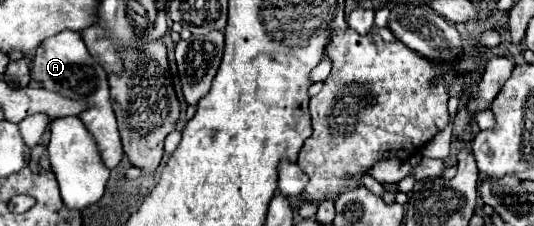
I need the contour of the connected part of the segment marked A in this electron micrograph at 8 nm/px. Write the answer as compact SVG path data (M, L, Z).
M60 31L56 35L48 37L34 53L30 75L32 75L32 81L40 83L40 87L44 87L44 89L56 91L68 99L86 103L86 109L78 117L82 119L82 123L90 131L90 135L94 137L104 165L108 169L114 169L122 159L122 143L120 143L120 135L116 129L116 115L114 115L114 109L110 103L110 95L106 97L106 91L108 91L106 73L90 57L90 53L82 41L82 35L76 31Z

